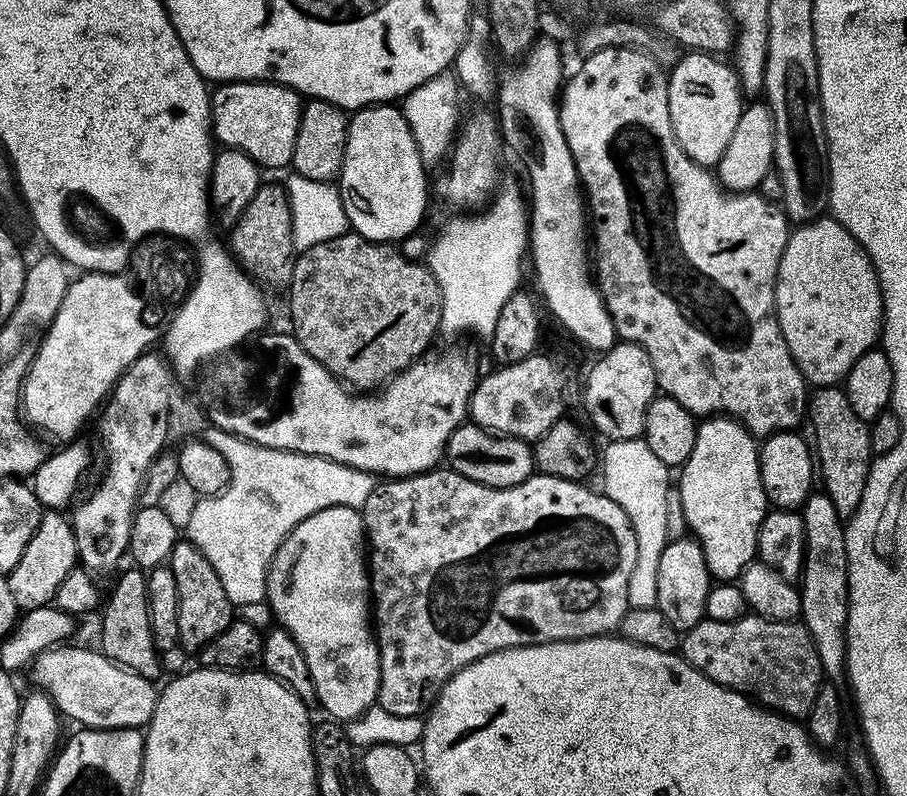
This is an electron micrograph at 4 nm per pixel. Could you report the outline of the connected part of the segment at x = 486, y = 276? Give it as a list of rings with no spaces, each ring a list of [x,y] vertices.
[[[501,187],[491,197],[490,203],[483,209],[481,216],[478,214],[456,214],[453,220],[444,224],[444,229],[436,236],[436,241],[431,241],[426,252],[426,266],[434,274],[434,278],[440,287],[442,294],[442,318],[441,325],[445,329],[456,332],[459,328],[465,328],[468,332],[477,332],[484,338],[491,338],[494,334],[494,326],[498,326],[498,310],[521,287],[520,263],[525,263],[526,254],[522,252],[524,240],[522,231],[526,218],[526,204],[520,198],[520,192],[516,188]]]

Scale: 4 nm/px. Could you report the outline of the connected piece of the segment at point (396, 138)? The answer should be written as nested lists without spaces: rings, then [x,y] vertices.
[[[395,103],[373,104],[371,108],[357,108],[348,121],[348,133],[344,139],[344,157],[340,163],[338,187],[342,206],[346,210],[351,231],[368,240],[400,242],[413,235],[424,220],[430,196],[430,176],[424,173],[426,162],[420,157],[414,134],[406,122],[403,111]]]

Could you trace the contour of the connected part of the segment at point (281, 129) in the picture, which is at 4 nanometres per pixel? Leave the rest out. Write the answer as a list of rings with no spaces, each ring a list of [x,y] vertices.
[[[233,80],[213,87],[210,92],[211,131],[225,149],[236,148],[261,169],[285,168],[292,163],[294,138],[300,121],[302,97],[293,88],[263,80]]]

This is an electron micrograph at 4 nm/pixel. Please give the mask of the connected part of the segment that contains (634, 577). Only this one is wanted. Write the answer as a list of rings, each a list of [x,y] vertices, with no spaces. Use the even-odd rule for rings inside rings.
[[[642,438],[634,440],[613,440],[605,443],[605,445],[605,448],[602,448],[602,472],[604,468],[604,485],[602,485],[602,491],[605,496],[608,496],[614,502],[618,502],[618,506],[622,506],[622,510],[626,510],[626,518],[630,518],[630,526],[634,530],[634,538],[638,542],[638,558],[636,559],[634,570],[630,573],[628,606],[629,608],[655,608],[656,599],[658,598],[658,561],[662,559],[662,550],[667,546],[669,541],[667,538],[666,498],[667,492],[670,489],[670,483],[668,483],[668,472],[670,472],[670,468],[669,465],[662,462],[662,458],[658,458],[658,454],[654,454],[654,450],[650,450],[650,446]]]

